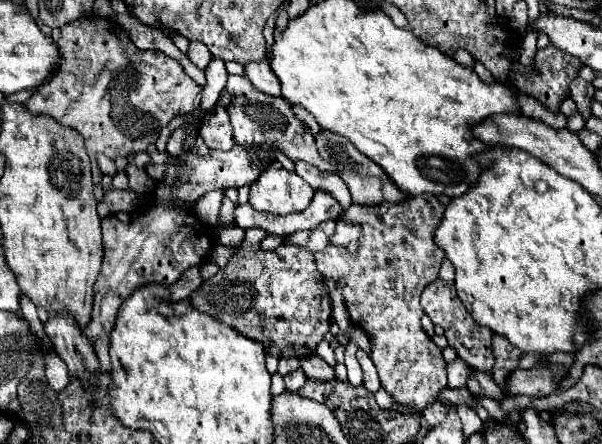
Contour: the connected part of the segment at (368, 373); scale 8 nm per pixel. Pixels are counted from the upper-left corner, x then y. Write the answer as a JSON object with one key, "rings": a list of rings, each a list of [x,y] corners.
{"rings":[[[358,349],[356,357],[358,357],[358,361],[360,361],[360,365],[362,365],[362,371],[364,371],[364,387],[366,387],[368,391],[376,393],[376,391],[380,389],[380,379],[378,379],[378,373],[376,373],[376,367],[374,367],[372,359],[370,359],[362,349]]]}

